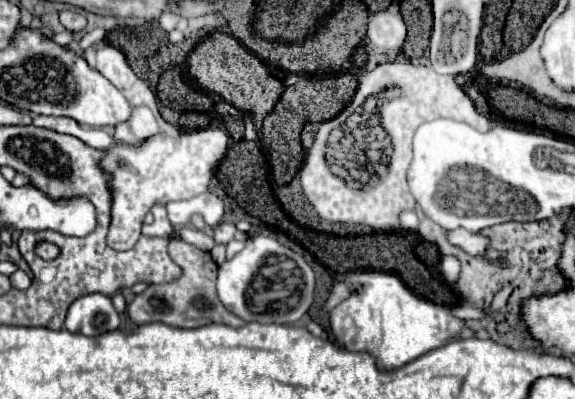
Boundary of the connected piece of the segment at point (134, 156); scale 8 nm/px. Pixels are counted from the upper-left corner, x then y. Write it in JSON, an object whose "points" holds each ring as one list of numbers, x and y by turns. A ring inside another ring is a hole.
{"points":[[204,128,182,132,178,138,160,132,140,144,114,144,106,148,102,162,98,162,108,174,110,192,114,194,106,244,112,250,130,250,138,242,144,216,154,204,166,206,170,198,190,200,206,192,216,168,226,156,228,144,230,136,226,130]]}

